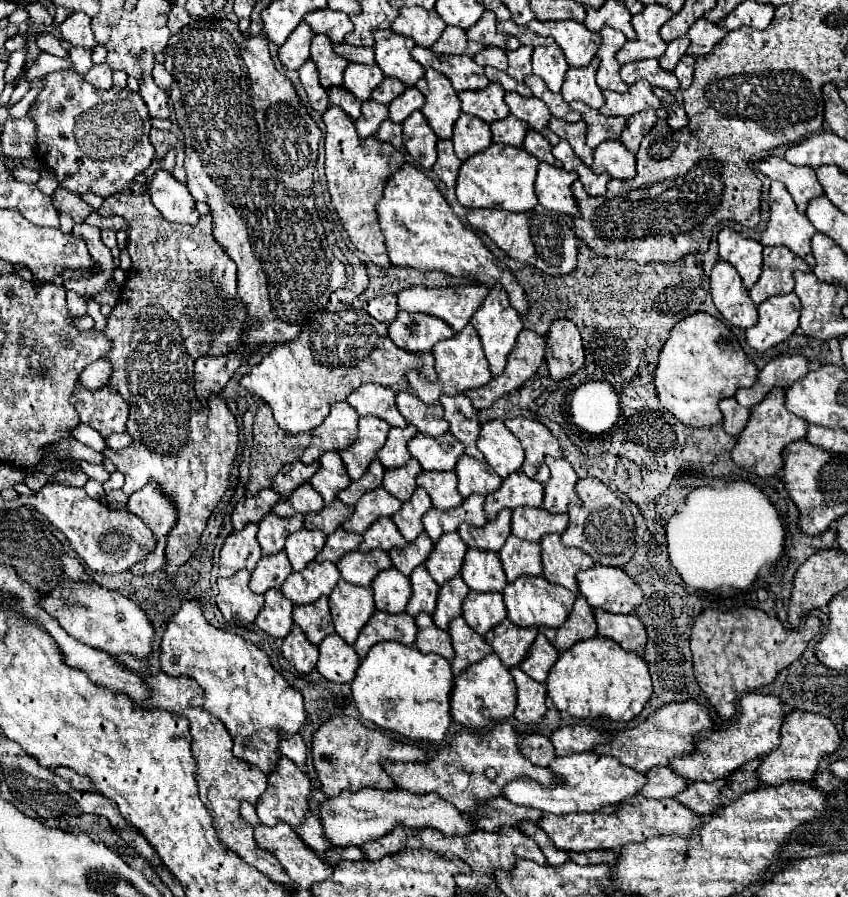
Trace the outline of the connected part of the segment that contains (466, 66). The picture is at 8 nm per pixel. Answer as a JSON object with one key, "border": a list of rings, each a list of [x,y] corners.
{"border":[[[416,46],[410,54],[424,68],[434,68],[442,72],[452,82],[452,88],[456,92],[482,90],[490,84],[484,68],[478,66],[470,56],[438,56],[430,48],[422,46]]]}

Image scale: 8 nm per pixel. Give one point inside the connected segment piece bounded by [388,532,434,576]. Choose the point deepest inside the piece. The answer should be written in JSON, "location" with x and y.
{"location":[406,559]}

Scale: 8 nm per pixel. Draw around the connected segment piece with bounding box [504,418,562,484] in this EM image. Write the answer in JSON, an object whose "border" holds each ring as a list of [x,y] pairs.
{"border":[[[508,418],[504,420],[504,424],[522,442],[522,448],[526,452],[522,472],[532,480],[544,484],[550,478],[548,466],[544,464],[544,456],[562,458],[558,440],[542,422],[532,418]]]}

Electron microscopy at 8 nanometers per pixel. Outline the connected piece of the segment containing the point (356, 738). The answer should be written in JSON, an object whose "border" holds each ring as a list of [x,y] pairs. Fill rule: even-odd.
{"border":[[[334,716],[326,720],[312,736],[312,764],[320,780],[320,788],[326,796],[338,796],[344,790],[362,790],[362,788],[378,788],[392,790],[394,782],[380,766],[380,758],[390,758],[396,762],[424,762],[428,756],[422,748],[398,742],[380,730],[366,728],[356,718],[350,716]]]}

